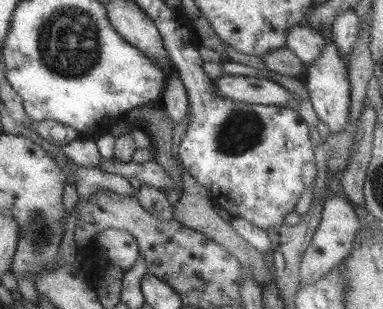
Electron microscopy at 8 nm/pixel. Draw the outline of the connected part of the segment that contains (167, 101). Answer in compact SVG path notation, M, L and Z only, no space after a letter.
M173 70L169 80L166 80L161 96L166 115L170 115L170 121L178 125L189 114L191 106L187 88L176 70Z

